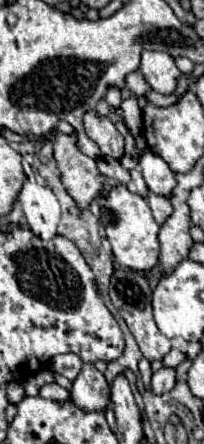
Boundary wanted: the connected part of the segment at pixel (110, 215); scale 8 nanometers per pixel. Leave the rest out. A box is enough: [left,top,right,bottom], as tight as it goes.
[101,185,161,271]

